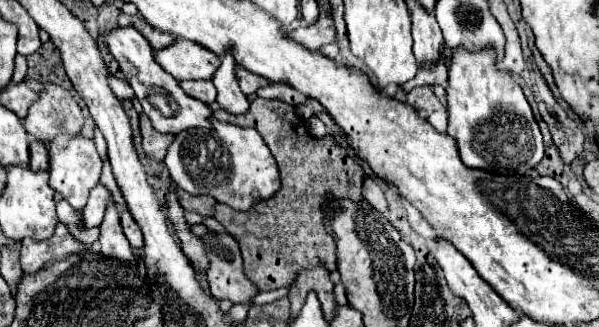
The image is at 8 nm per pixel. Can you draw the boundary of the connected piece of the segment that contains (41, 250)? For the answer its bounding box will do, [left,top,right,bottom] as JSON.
[20,223,90,275]

